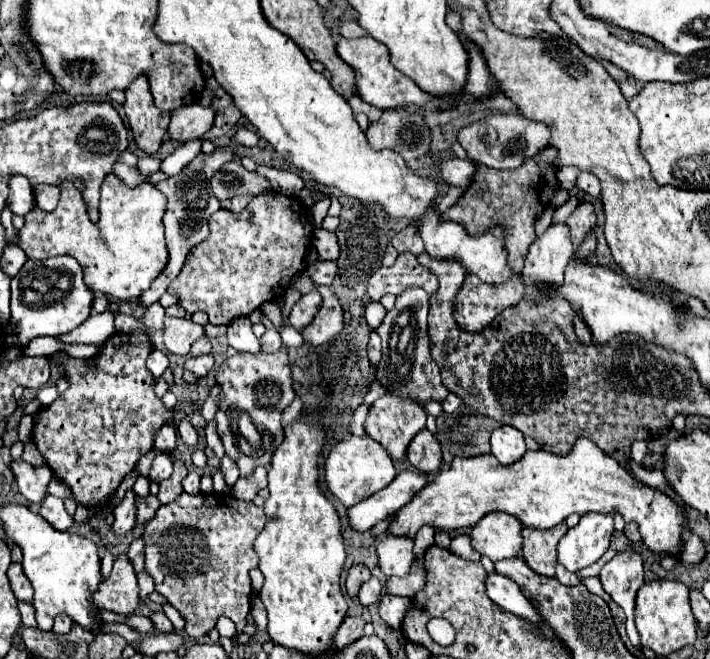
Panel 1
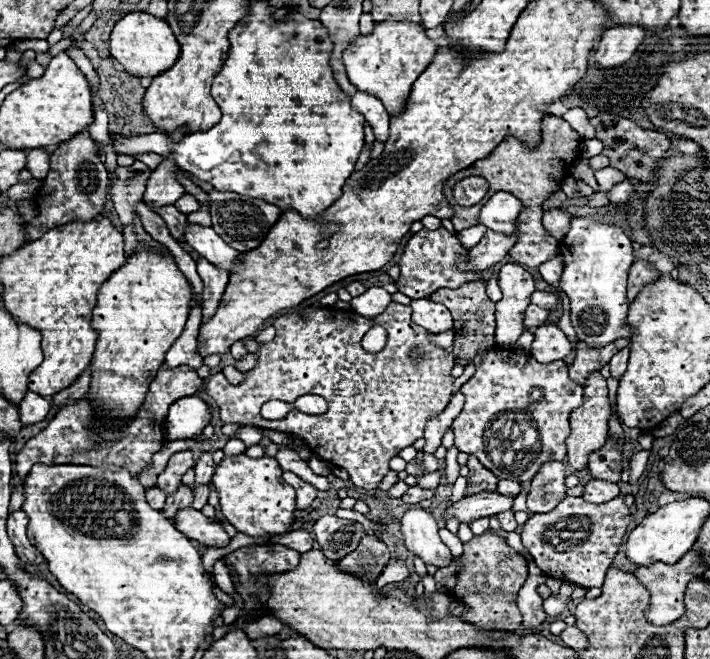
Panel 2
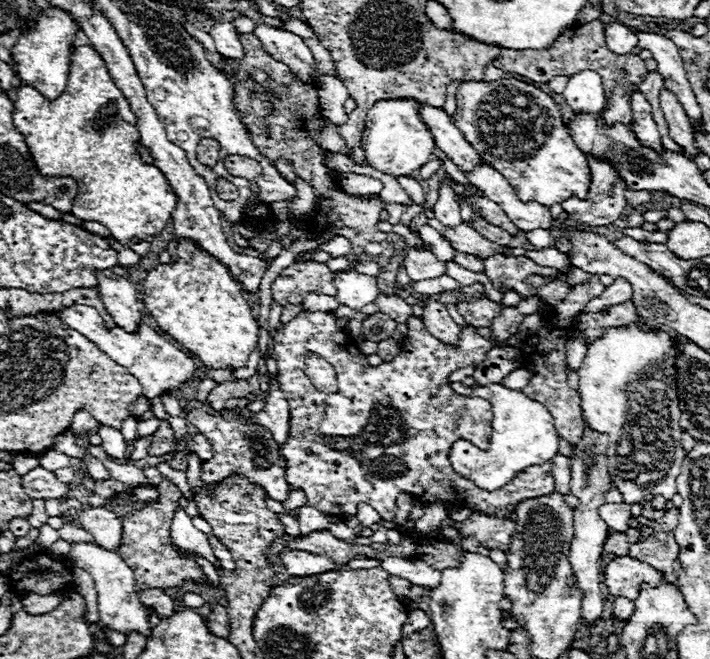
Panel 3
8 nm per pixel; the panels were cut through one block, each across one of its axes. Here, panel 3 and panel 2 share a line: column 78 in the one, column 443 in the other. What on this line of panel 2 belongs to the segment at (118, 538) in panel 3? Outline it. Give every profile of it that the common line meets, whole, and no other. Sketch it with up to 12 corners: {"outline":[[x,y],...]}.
{"outline":[[498,492],[464,496],[450,504],[442,520],[472,524],[512,508]]}

